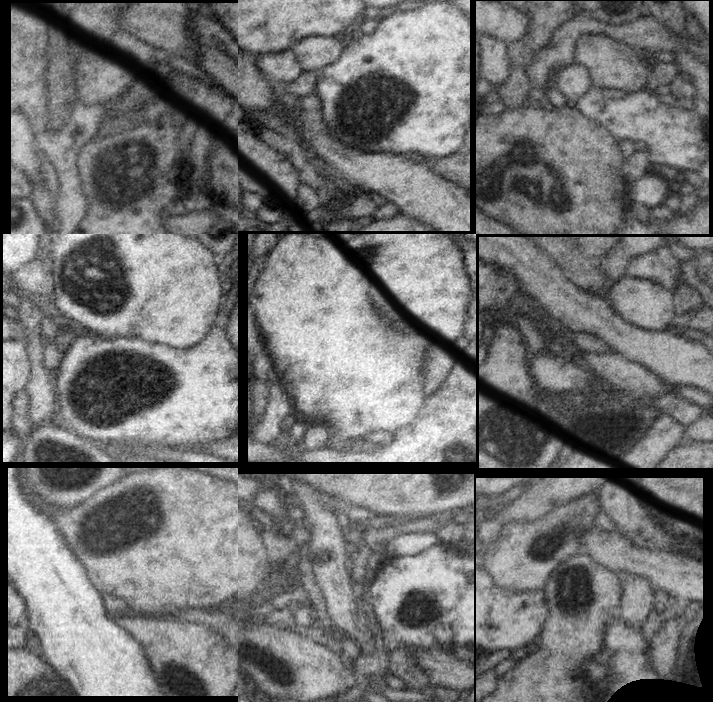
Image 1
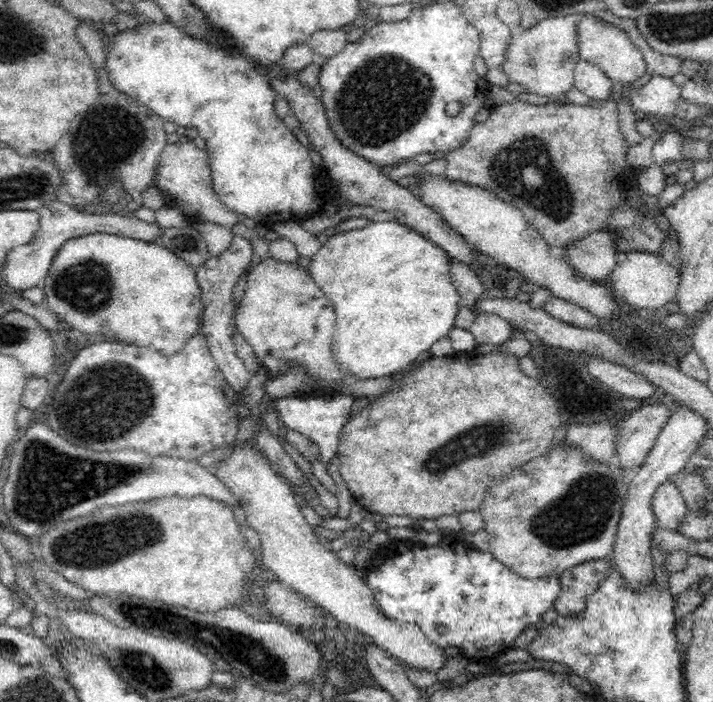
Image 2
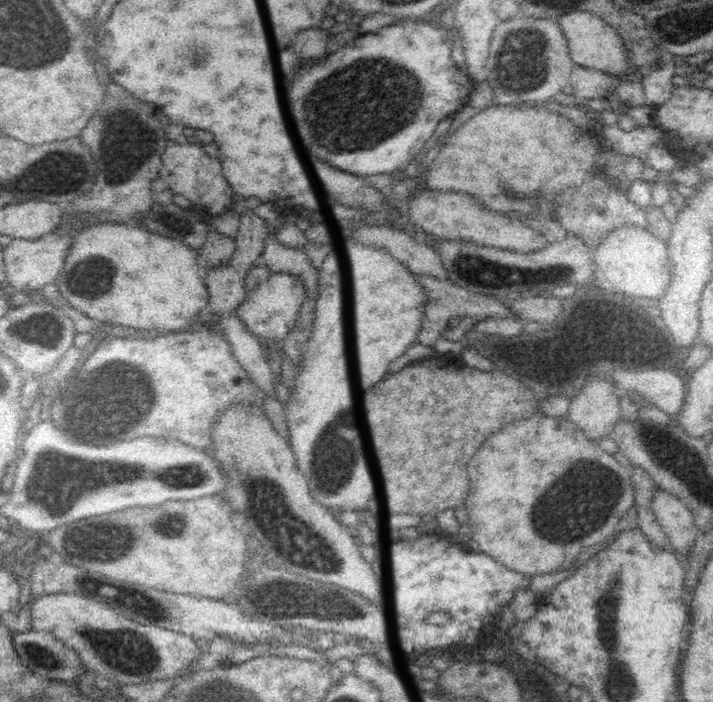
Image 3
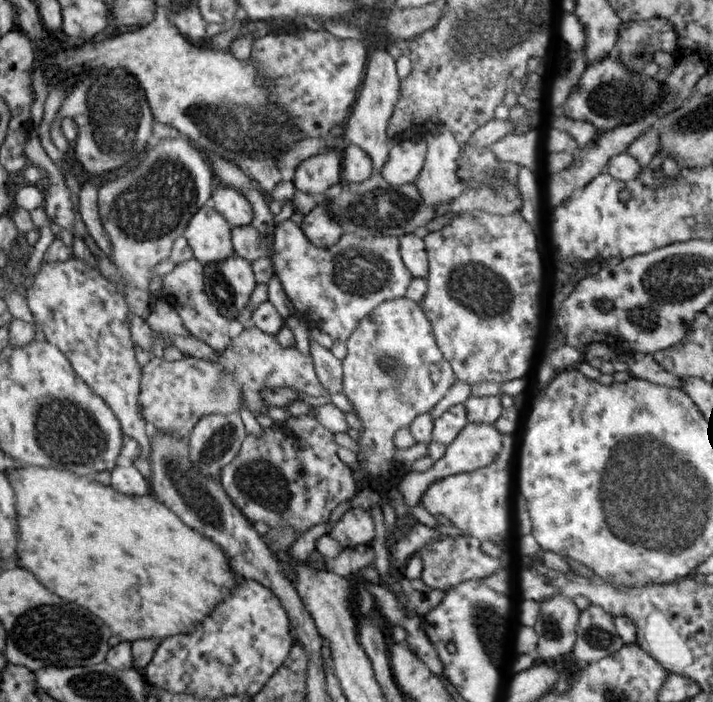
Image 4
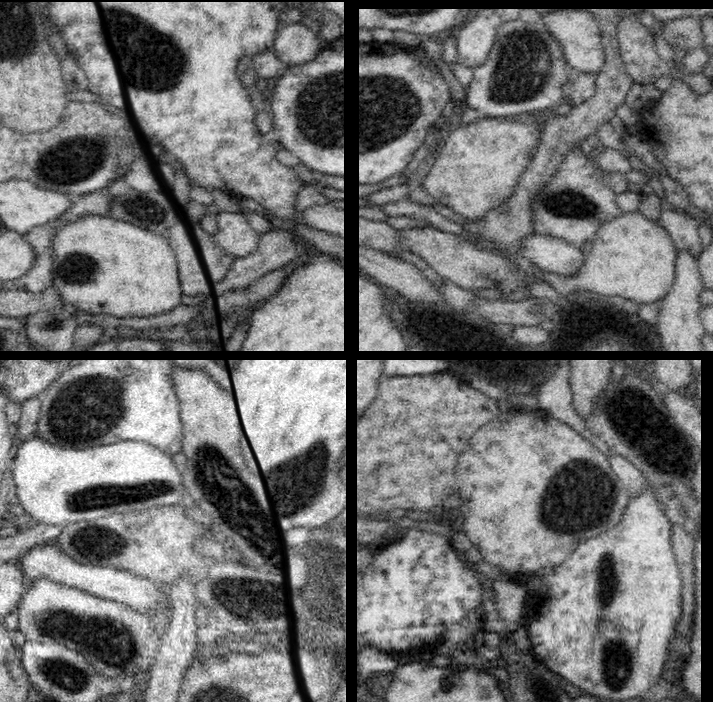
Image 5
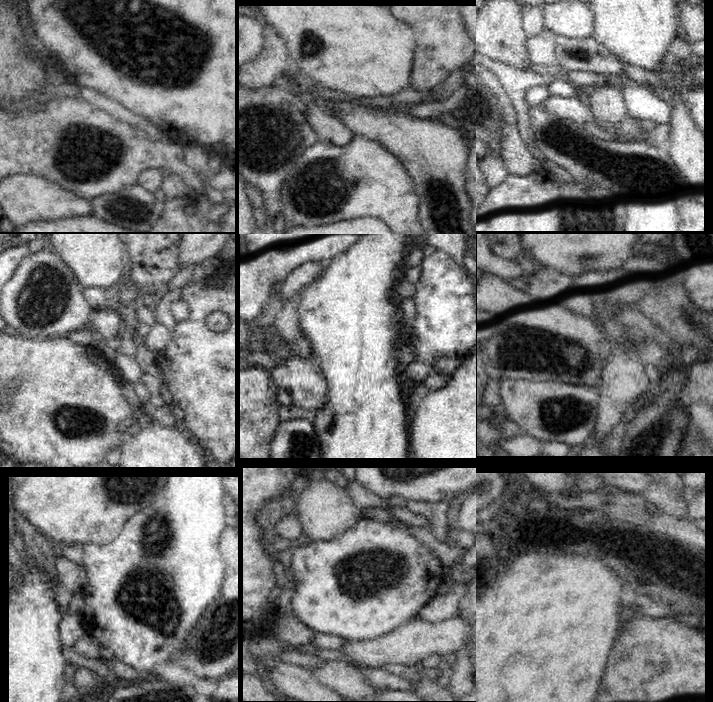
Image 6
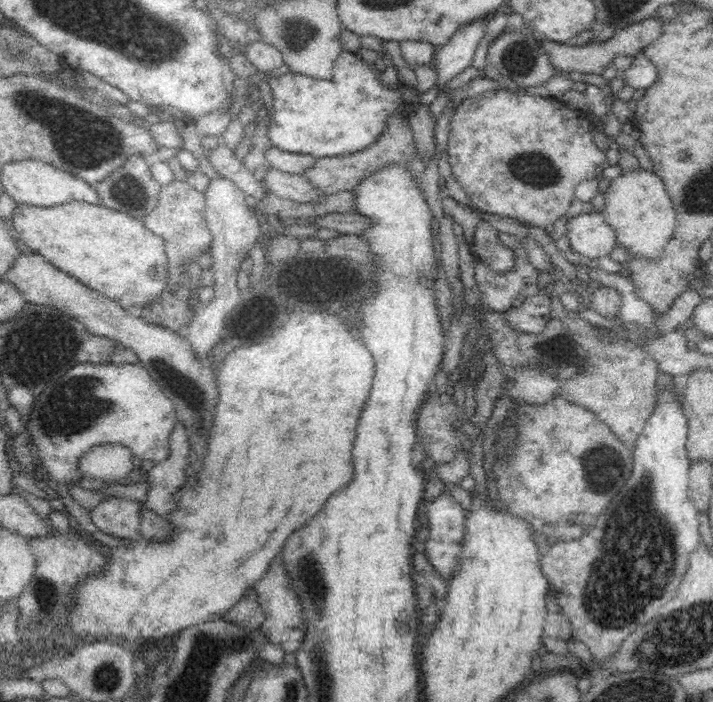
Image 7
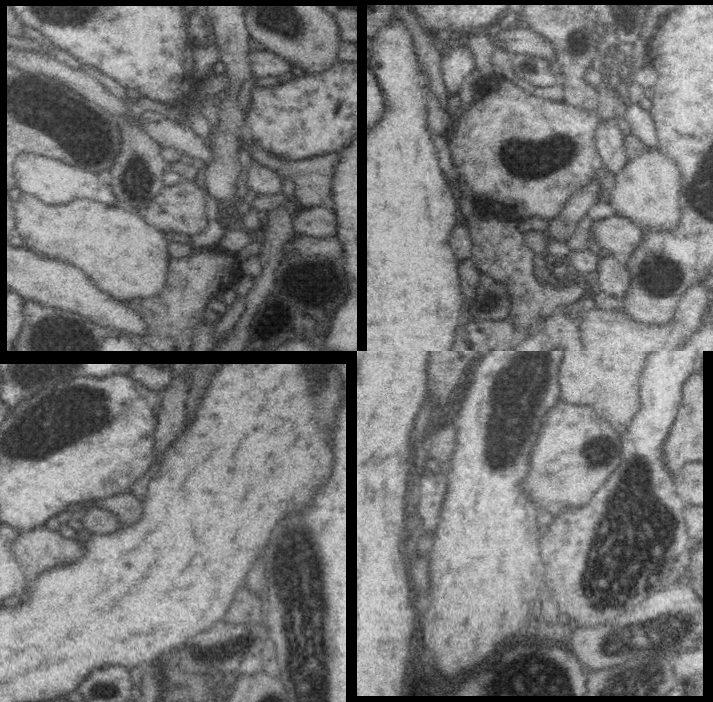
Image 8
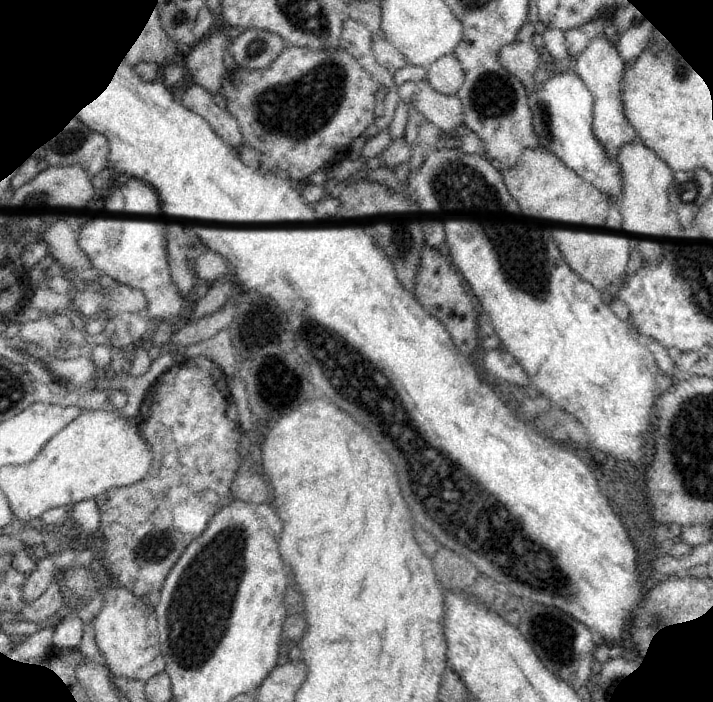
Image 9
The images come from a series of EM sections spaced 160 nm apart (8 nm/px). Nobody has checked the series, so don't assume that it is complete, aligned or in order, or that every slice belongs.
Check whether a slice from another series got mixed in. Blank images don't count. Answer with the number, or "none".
4

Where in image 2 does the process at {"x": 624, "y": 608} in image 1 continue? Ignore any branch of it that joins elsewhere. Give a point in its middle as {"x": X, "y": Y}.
{"x": 632, "y": 554}

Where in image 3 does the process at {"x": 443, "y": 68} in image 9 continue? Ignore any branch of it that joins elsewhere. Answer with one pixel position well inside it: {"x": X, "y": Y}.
{"x": 456, "y": 217}

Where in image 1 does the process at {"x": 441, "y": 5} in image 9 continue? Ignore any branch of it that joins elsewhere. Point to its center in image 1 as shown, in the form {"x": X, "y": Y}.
{"x": 646, "y": 305}

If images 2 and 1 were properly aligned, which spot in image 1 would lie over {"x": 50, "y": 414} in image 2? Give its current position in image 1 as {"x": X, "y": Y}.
{"x": 58, "y": 400}

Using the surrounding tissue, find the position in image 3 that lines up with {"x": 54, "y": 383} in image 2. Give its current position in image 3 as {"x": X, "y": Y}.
{"x": 60, "y": 382}

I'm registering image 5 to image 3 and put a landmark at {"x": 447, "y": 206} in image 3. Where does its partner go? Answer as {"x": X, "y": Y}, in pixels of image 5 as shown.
{"x": 453, "y": 214}

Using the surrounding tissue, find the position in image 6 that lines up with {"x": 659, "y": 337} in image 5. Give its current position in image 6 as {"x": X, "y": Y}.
{"x": 658, "y": 111}

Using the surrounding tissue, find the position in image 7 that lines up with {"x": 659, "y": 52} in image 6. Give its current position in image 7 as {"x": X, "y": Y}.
{"x": 664, "y": 270}

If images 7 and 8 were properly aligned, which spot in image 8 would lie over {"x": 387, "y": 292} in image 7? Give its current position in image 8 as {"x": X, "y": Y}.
{"x": 397, "y": 296}

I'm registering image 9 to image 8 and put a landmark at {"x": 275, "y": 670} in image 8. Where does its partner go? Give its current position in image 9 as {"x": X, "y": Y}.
{"x": 533, "y": 607}

